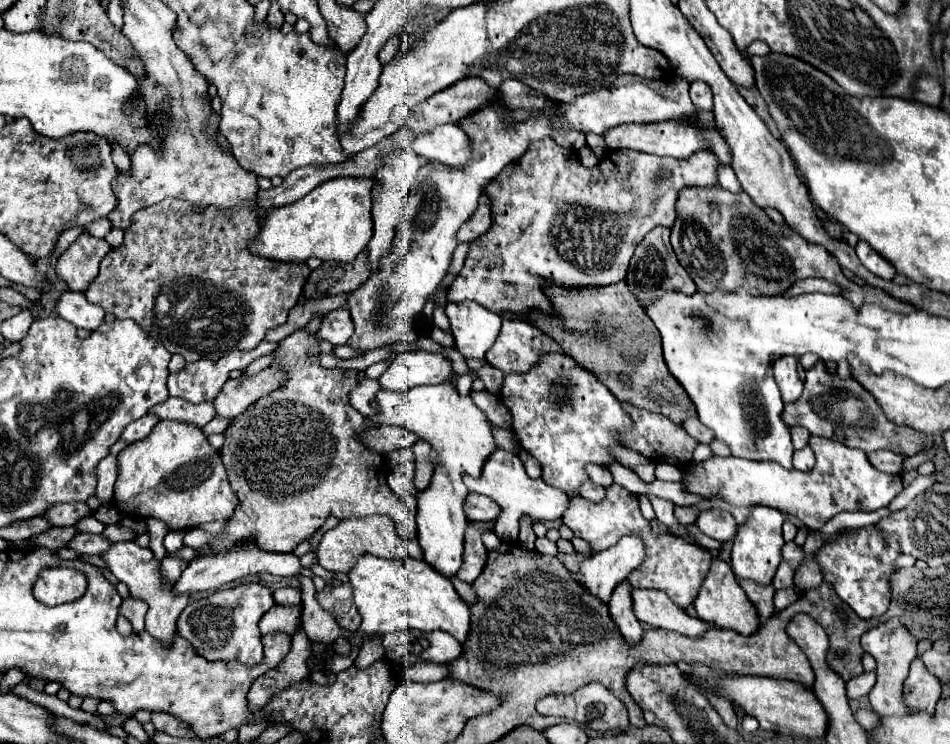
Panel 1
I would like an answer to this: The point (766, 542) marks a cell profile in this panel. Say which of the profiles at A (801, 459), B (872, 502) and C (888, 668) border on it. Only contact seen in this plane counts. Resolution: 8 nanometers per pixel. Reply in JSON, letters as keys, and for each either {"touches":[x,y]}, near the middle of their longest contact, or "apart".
{"A":"apart","B":{"touches":[767,506]},"C":"apart"}

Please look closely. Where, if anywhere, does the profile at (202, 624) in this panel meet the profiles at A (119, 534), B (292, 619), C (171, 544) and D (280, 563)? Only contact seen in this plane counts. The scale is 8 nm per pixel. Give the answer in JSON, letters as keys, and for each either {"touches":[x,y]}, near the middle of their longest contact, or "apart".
{"A":"apart","B":{"touches":[261,617]},"C":"apart","D":{"touches":[217,589]}}

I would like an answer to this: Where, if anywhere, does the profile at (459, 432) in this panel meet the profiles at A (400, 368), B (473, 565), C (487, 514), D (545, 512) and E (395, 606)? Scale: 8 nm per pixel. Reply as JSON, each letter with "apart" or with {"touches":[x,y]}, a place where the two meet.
{"A":{"touches":[412,387]},"B":{"touches":[463,548]},"C":{"touches":[464,508]},"D":{"touches":[479,473]},"E":{"touches":[434,568]}}

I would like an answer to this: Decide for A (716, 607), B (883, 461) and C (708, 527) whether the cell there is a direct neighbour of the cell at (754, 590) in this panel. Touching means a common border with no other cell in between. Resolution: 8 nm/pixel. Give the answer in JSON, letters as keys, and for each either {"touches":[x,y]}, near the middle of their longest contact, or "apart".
{"A":{"touches":[750,602]},"B":"apart","C":"apart"}

